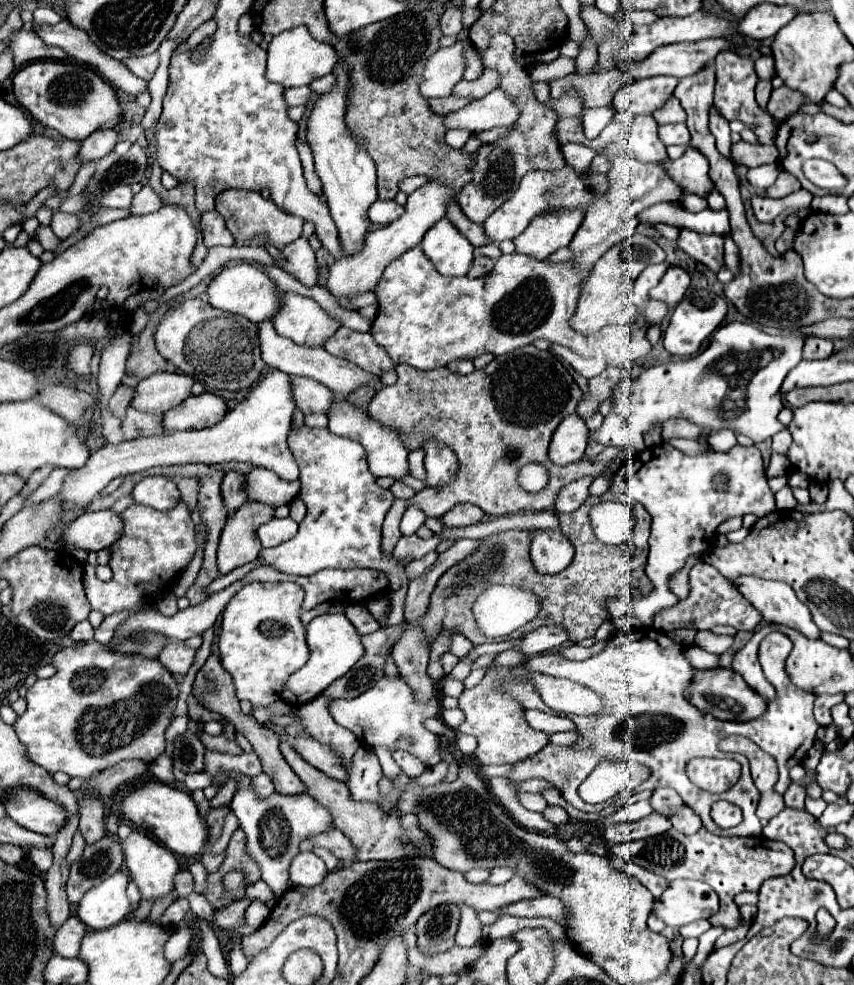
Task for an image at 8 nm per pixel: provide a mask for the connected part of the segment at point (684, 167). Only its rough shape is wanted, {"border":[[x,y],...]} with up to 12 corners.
{"border":[[693,147],[661,161],[683,191],[713,191],[707,159]]}

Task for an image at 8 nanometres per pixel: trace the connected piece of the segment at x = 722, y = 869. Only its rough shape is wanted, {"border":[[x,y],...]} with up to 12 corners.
{"border":[[693,835],[627,841],[619,859],[665,879],[701,879],[719,895],[711,927],[741,922],[739,891],[795,867],[765,837]]}

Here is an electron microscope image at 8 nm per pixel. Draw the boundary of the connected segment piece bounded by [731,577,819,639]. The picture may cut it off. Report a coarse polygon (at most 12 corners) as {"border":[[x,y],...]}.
{"border":[[737,577],[767,623],[783,623],[819,639],[809,609],[781,581]]}

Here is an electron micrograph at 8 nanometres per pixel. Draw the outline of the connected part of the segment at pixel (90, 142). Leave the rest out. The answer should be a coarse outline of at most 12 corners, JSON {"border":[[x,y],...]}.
{"border":[[117,129],[91,133],[79,151],[79,161],[97,161],[113,151]]}

